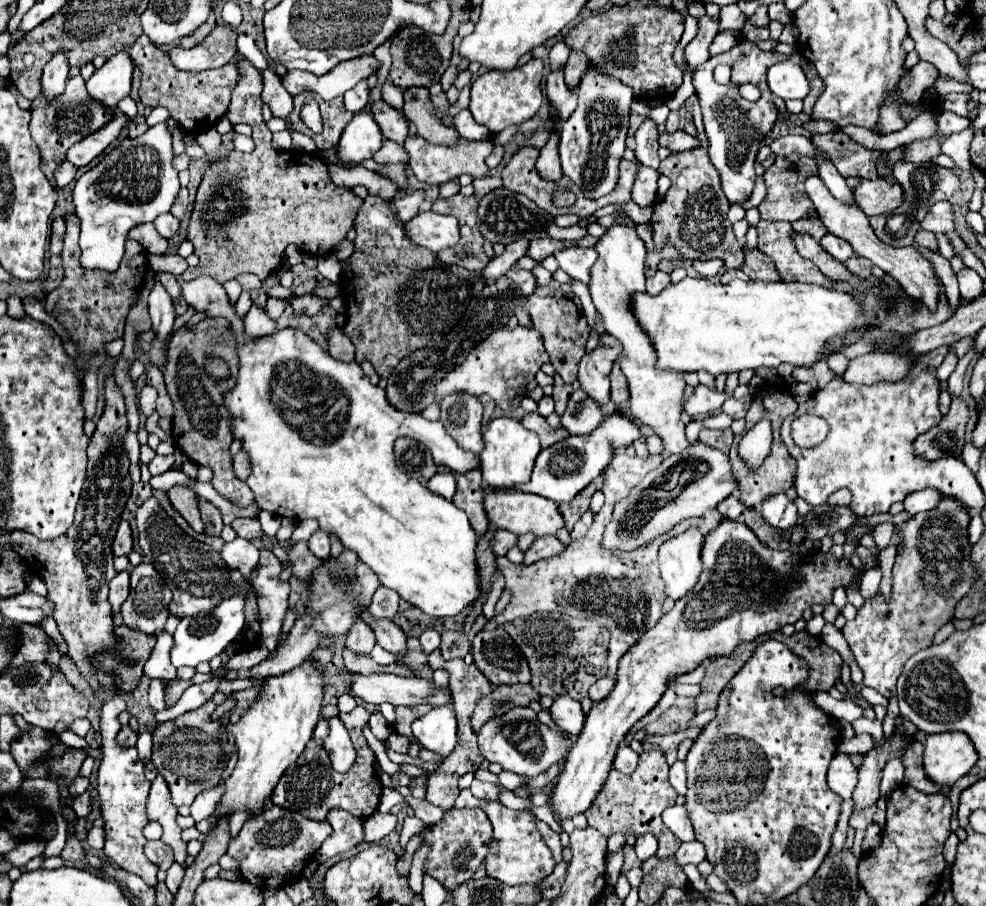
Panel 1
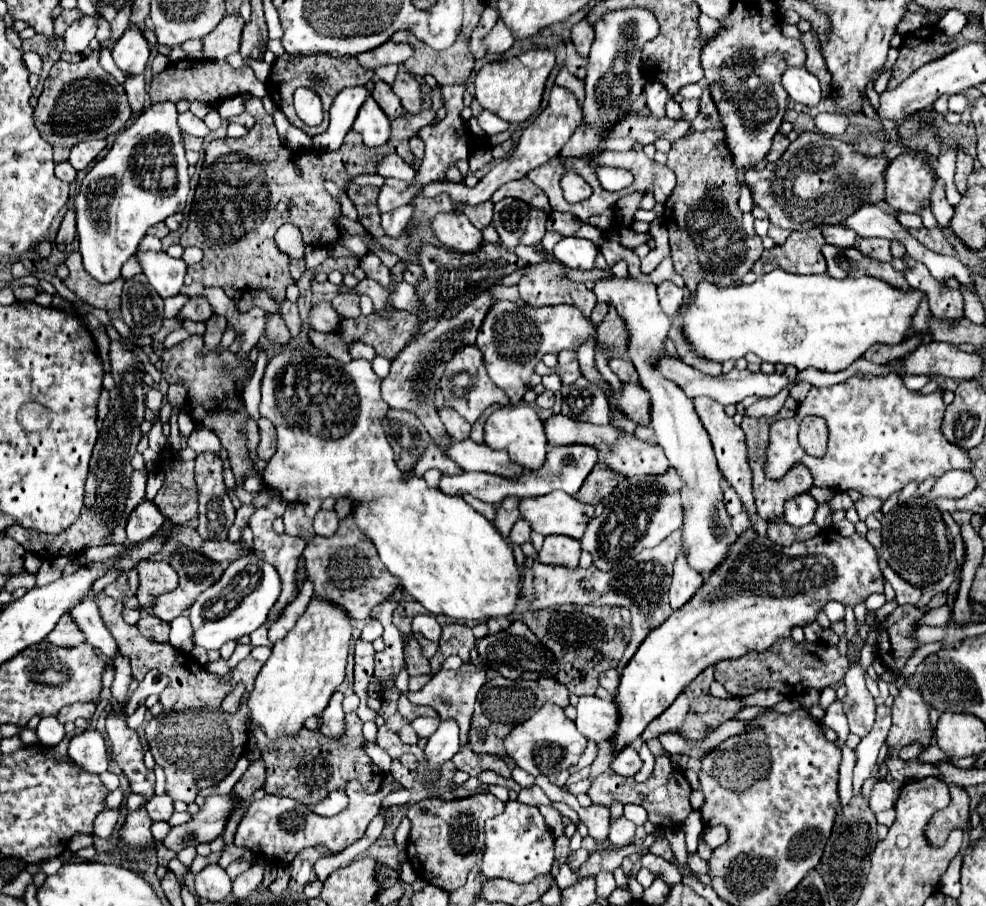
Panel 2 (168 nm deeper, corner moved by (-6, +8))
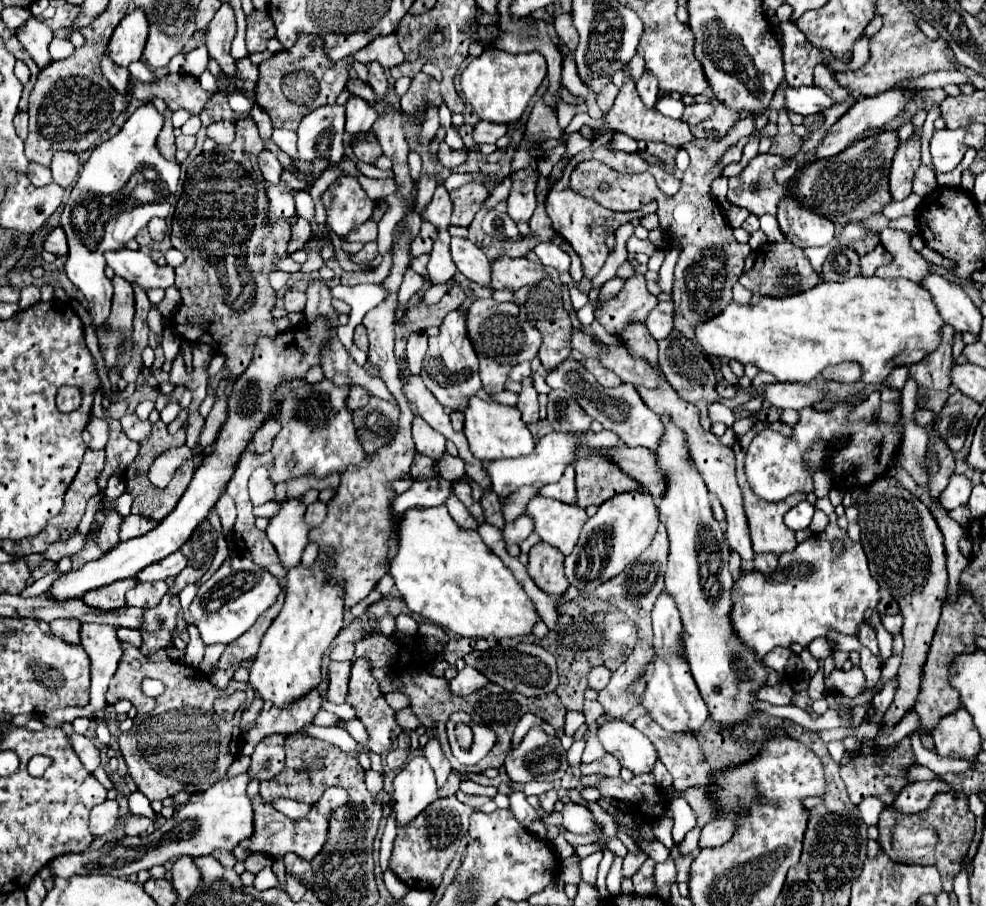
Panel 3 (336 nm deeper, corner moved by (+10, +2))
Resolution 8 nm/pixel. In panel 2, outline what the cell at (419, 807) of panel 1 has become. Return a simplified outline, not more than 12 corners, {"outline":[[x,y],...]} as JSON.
{"outline":[[508,802],[486,822],[482,874],[550,874],[554,836],[538,808]]}

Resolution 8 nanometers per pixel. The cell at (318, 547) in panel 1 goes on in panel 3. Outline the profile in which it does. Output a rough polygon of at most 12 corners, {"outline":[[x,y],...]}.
{"outline":[[314,502],[306,508],[304,522],[316,528],[326,518],[326,504]]}

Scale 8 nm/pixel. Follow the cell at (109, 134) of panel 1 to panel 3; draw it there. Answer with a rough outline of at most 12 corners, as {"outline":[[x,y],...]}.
{"outline":[[56,152],[54,182],[68,188],[78,178],[78,154]]}

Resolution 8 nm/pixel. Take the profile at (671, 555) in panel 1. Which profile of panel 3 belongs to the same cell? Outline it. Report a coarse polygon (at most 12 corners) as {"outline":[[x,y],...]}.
{"outline":[[664,590],[652,608],[654,662],[642,704],[668,732],[698,732],[708,706]]}

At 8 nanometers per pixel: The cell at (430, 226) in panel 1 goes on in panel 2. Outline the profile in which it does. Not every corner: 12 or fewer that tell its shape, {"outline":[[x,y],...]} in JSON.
{"outline":[[438,214],[432,228],[440,242],[476,254],[482,232],[464,214]]}

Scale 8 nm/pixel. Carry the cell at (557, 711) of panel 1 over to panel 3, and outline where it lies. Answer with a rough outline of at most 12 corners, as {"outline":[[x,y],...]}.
{"outline":[[624,720],[596,726],[604,750],[632,774],[652,772],[658,754]]}

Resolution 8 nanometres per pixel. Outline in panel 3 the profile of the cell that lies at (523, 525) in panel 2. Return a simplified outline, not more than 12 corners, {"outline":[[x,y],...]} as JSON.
{"outline":[[528,516],[516,518],[504,526],[506,544],[520,544],[532,532]]}

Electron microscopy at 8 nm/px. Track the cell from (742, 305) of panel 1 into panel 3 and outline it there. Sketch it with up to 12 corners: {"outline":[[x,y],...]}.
{"outline":[[904,278],[732,300],[696,324],[710,358],[866,384],[936,350],[944,320]]}

